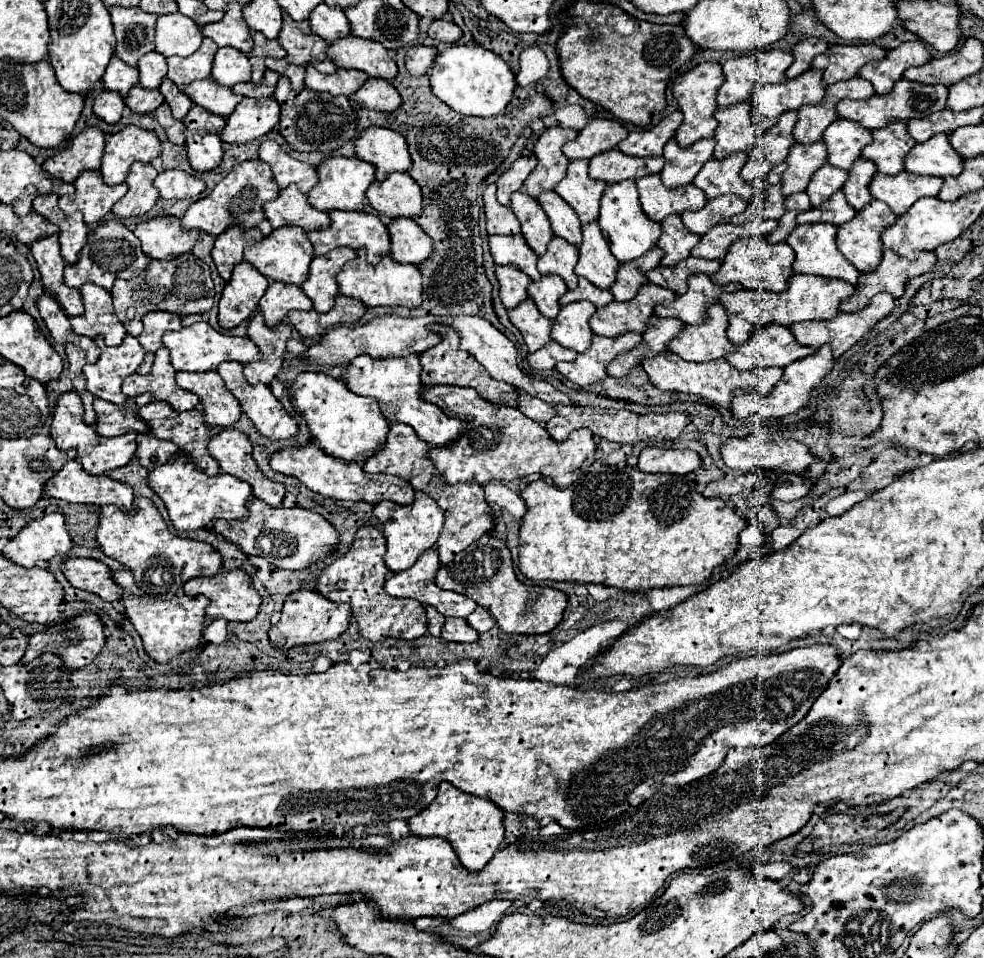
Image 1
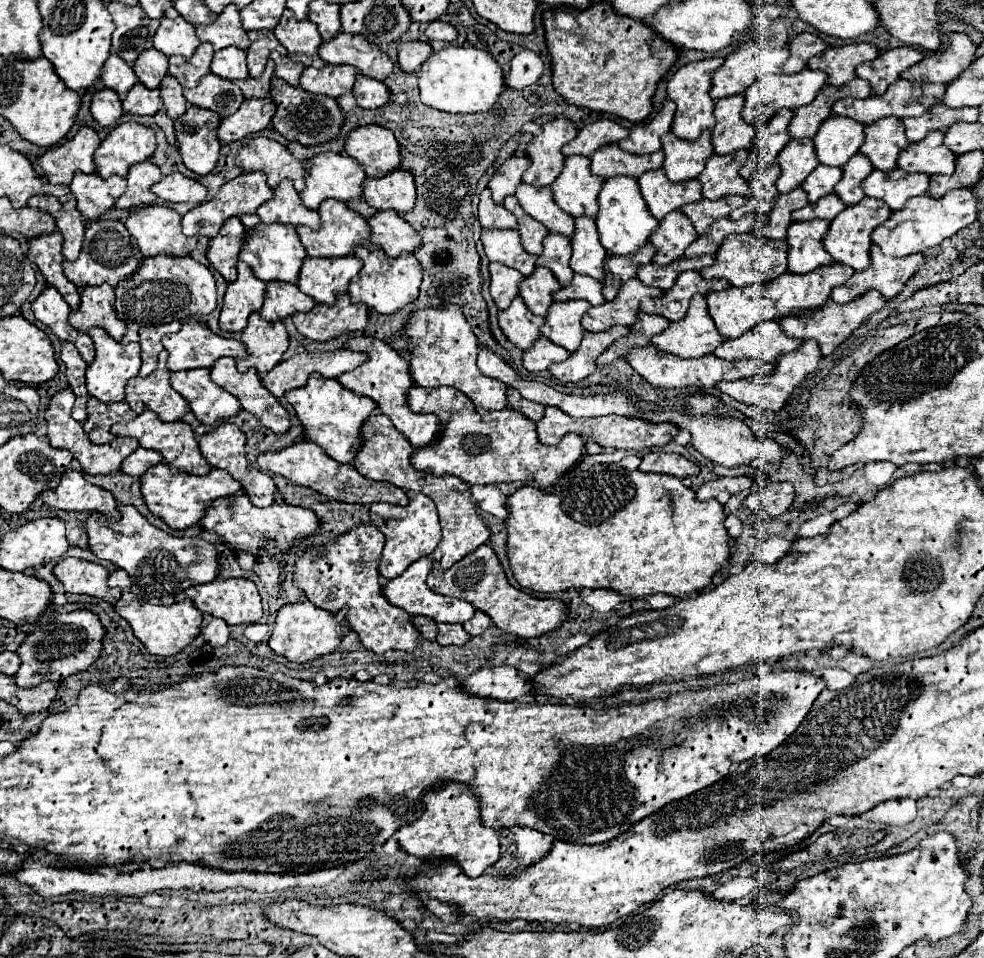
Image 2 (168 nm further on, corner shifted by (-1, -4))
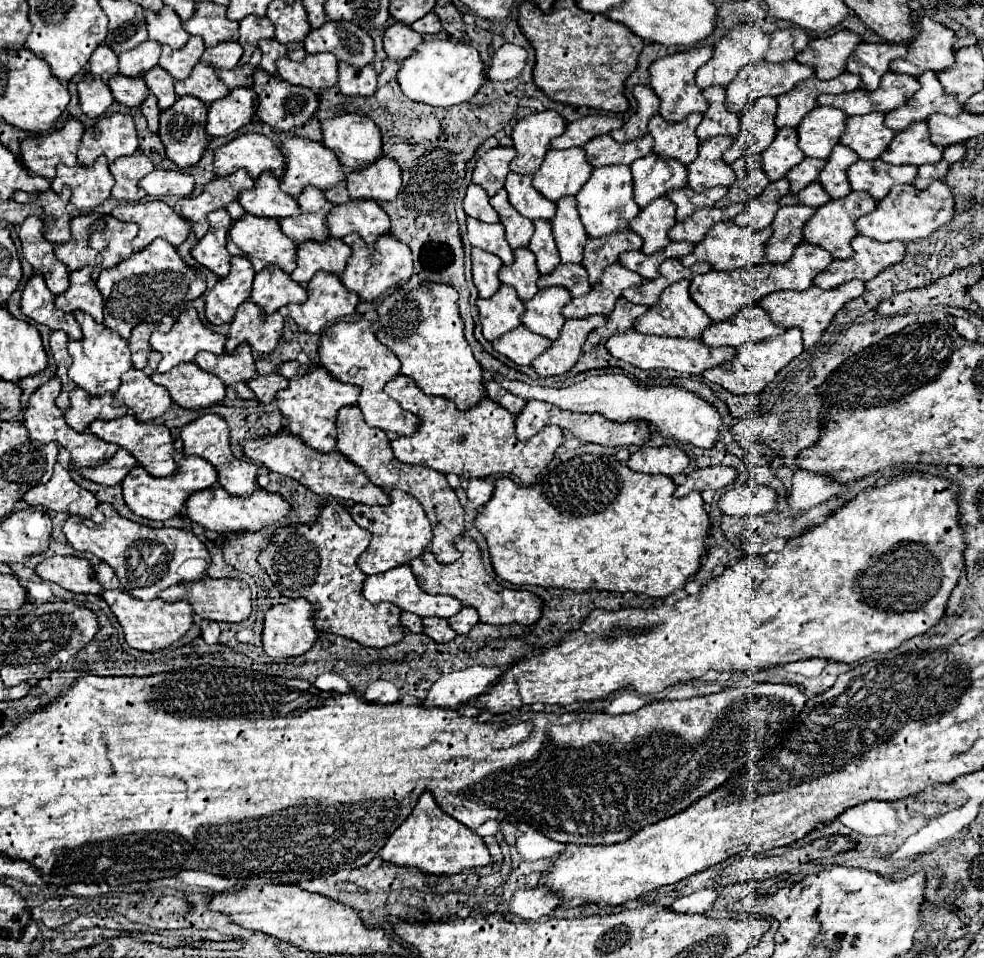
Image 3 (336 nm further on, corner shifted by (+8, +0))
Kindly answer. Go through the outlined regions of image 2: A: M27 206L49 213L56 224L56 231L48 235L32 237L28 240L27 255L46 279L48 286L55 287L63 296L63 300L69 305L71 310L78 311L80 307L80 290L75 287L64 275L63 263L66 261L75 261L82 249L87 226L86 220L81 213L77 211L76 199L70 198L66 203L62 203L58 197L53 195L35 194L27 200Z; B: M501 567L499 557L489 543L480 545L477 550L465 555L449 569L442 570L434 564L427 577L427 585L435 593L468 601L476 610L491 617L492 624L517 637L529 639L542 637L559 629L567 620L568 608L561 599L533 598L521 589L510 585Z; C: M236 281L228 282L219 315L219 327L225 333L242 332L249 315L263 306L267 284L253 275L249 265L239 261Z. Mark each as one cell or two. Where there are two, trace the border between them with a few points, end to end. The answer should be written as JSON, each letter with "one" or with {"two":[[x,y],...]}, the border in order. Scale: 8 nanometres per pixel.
{"A":{"two":[[56,230],[62,236],[61,254],[64,259]]},"B":"one","C":"one"}

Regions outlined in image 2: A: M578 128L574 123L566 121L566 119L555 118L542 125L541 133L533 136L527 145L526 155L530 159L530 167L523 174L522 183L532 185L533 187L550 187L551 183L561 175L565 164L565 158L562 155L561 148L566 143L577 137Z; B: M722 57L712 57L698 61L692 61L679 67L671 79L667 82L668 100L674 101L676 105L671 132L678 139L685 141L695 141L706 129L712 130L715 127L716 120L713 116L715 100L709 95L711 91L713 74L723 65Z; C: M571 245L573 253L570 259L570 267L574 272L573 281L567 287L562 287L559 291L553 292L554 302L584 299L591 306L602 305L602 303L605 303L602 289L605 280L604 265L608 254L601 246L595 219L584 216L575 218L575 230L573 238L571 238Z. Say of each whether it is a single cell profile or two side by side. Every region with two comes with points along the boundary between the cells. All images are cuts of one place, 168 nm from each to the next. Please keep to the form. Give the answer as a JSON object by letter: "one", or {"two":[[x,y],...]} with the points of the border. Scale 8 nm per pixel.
{"A":"one","B":"one","C":{"two":[[574,274],[587,274],[602,284]]}}

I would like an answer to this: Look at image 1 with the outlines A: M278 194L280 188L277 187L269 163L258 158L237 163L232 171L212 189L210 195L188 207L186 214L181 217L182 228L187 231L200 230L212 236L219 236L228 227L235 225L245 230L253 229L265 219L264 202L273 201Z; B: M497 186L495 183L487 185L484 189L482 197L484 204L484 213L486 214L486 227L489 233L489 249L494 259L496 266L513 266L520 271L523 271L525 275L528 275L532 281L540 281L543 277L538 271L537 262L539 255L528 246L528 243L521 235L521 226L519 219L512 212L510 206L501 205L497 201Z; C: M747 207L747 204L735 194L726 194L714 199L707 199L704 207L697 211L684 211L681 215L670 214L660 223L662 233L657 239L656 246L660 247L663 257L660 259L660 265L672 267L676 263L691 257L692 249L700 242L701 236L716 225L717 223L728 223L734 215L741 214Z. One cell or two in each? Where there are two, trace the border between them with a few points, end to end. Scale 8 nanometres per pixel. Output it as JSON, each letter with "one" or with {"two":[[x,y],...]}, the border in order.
{"A":"one","B":{"two":[[520,233],[492,234],[489,236]]},"C":{"two":[[681,216],[683,224],[691,232],[695,232],[700,236]]}}

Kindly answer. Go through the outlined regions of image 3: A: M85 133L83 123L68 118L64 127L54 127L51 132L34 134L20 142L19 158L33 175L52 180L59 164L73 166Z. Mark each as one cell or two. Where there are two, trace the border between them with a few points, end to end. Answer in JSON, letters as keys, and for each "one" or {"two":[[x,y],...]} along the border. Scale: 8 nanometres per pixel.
{"A":"one"}

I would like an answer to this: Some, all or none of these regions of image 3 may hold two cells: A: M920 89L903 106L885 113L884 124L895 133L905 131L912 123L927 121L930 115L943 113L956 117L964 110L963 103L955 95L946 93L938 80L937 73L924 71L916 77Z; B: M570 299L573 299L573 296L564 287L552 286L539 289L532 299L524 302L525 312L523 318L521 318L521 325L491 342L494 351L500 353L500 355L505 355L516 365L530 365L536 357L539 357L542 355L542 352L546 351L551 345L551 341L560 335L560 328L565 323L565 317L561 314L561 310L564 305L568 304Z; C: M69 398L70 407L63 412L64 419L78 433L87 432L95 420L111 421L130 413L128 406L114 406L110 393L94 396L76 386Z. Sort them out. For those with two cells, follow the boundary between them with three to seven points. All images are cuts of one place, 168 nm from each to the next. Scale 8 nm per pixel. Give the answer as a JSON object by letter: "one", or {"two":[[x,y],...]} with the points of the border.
{"A":"one","B":{"two":[[521,325],[524,324],[533,332],[545,336],[550,341]]},"C":"one"}

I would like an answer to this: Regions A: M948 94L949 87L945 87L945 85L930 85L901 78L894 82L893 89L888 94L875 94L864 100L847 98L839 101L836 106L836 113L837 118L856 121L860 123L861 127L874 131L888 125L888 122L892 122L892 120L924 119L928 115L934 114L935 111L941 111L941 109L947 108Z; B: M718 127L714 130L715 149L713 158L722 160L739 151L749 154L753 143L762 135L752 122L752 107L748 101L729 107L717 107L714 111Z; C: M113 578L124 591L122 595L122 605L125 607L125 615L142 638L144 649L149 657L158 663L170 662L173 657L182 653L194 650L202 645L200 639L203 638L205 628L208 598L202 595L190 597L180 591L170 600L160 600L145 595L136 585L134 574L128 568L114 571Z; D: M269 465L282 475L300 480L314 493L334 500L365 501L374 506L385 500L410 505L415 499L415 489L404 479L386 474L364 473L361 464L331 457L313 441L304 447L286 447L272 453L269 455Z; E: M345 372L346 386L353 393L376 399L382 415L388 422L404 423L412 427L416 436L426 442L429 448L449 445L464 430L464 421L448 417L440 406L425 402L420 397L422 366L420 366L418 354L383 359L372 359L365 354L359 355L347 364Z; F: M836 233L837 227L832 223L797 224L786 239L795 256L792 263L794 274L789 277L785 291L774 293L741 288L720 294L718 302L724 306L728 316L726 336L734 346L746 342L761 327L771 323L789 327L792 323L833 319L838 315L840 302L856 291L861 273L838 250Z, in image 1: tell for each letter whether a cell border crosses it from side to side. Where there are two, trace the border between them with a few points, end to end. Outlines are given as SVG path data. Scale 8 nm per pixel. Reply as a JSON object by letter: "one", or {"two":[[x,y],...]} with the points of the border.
{"A":"one","B":"one","C":"one","D":"one","E":"one","F":{"two":[[794,274],[808,273],[841,278],[855,286]]}}

